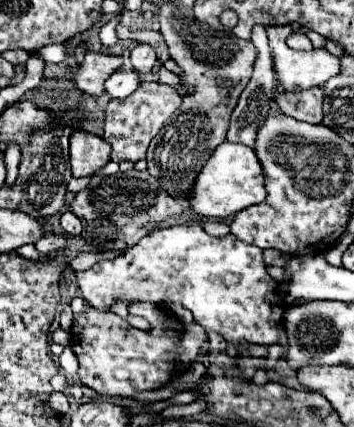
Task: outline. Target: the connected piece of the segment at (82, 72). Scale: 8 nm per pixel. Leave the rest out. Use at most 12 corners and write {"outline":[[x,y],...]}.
{"outline":[[88,52],[76,68],[84,94],[102,96],[104,82],[120,68],[122,58]]}

